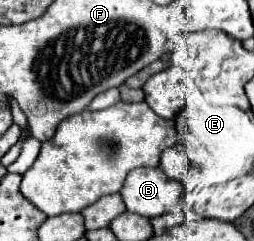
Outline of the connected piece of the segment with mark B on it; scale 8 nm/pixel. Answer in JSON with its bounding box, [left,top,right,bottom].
[121,167,183,219]

